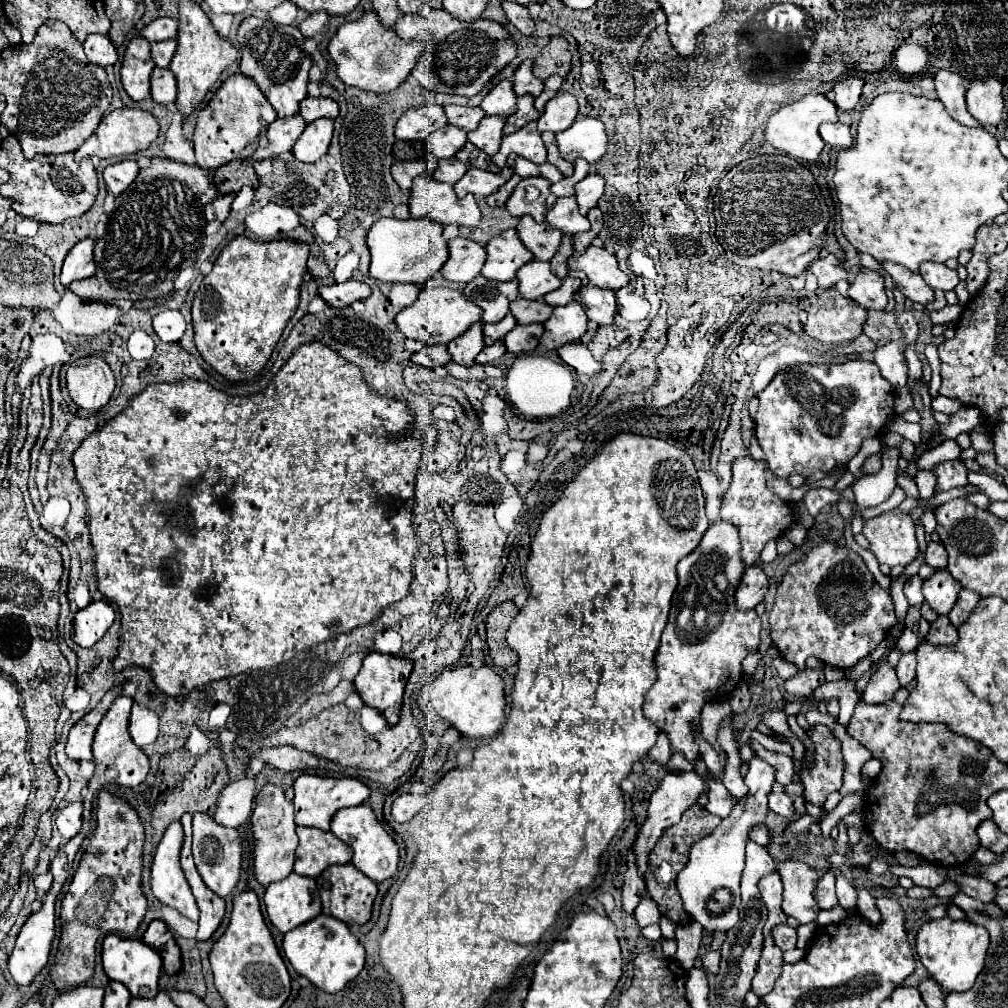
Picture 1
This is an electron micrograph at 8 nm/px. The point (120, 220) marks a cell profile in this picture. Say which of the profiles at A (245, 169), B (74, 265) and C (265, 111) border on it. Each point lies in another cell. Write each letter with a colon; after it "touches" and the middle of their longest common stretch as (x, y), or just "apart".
A: touches (214, 183)
B: touches (95, 267)
C: touches (203, 167)

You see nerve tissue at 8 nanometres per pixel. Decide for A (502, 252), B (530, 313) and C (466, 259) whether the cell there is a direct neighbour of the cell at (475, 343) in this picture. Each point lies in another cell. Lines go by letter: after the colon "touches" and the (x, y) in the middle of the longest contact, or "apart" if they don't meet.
A: apart
B: apart
C: apart

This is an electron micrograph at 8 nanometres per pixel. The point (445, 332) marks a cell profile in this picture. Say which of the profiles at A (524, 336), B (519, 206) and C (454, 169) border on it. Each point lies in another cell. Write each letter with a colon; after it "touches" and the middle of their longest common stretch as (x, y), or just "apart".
A: apart
B: apart
C: apart

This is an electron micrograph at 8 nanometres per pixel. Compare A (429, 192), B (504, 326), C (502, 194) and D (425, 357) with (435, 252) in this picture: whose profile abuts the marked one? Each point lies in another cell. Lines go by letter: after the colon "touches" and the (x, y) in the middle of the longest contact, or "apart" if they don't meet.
A: touches (428, 218)
B: apart
C: apart
D: apart

